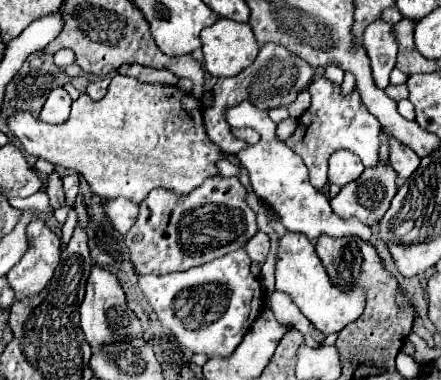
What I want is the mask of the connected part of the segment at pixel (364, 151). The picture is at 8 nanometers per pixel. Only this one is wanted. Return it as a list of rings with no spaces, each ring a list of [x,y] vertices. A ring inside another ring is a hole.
[[[326,77],[316,79],[310,85],[310,95],[312,95],[312,103],[310,109],[298,119],[298,127],[294,131],[294,135],[290,139],[286,139],[288,147],[292,147],[306,163],[306,167],[310,169],[310,183],[316,189],[322,189],[326,185],[326,175],[328,175],[328,157],[336,151],[336,149],[348,149],[352,153],[356,153],[364,167],[376,167],[382,165],[384,161],[380,161],[380,123],[376,121],[376,117],[372,117],[368,113],[368,109],[364,107],[364,103],[360,101],[358,91],[354,91],[348,97],[340,95],[340,87],[334,85],[332,81],[328,81]],[[338,131],[342,133],[342,139],[338,139]]]

